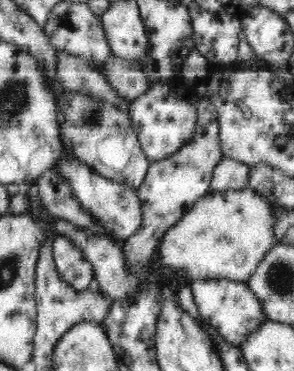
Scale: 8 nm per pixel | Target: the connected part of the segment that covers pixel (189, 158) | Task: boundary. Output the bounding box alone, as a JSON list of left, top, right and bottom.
[122,93,224,280]

